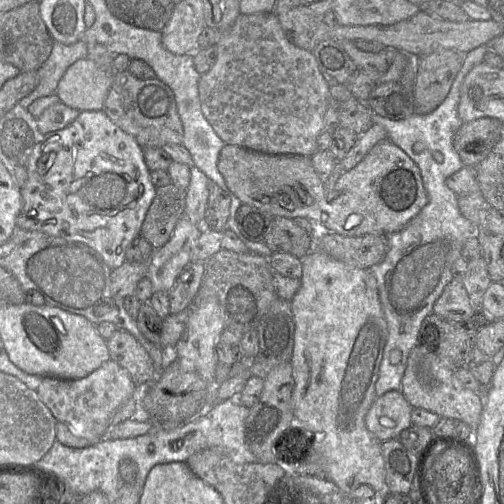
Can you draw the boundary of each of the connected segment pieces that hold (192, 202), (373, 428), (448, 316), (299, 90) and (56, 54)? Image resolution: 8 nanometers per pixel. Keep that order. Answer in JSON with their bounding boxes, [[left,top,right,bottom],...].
[[184,165,208,226],[365,390,413,442],[432,278,479,323],[198,12,330,157],[19,41,87,109]]

